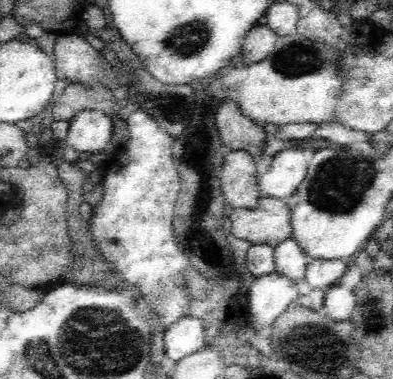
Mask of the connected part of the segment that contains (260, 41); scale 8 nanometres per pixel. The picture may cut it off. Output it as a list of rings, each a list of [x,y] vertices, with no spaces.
[[[263,21],[252,27],[242,43],[241,61],[245,66],[253,65],[269,57],[275,47],[278,35]]]

